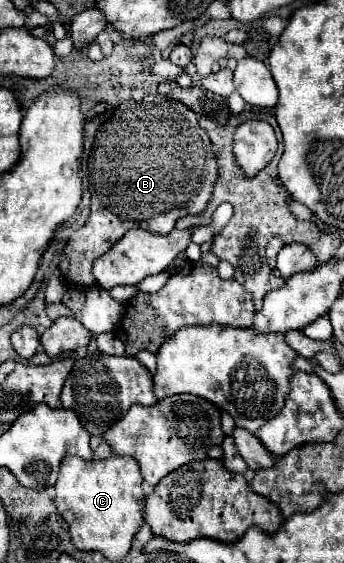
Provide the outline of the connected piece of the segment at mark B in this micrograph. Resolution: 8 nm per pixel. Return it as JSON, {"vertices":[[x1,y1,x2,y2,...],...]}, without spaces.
{"vertices":[[145,96,141,102,121,102,101,124,95,134,95,144,89,156,89,184,91,184,91,214,61,252,59,272,73,288,89,288,95,284,93,262,105,254,113,242,131,228,141,228,157,234,167,234,175,222,187,214,201,214,207,206,217,178,217,160,211,150,209,136,201,130,199,118,185,104,167,96]]}

